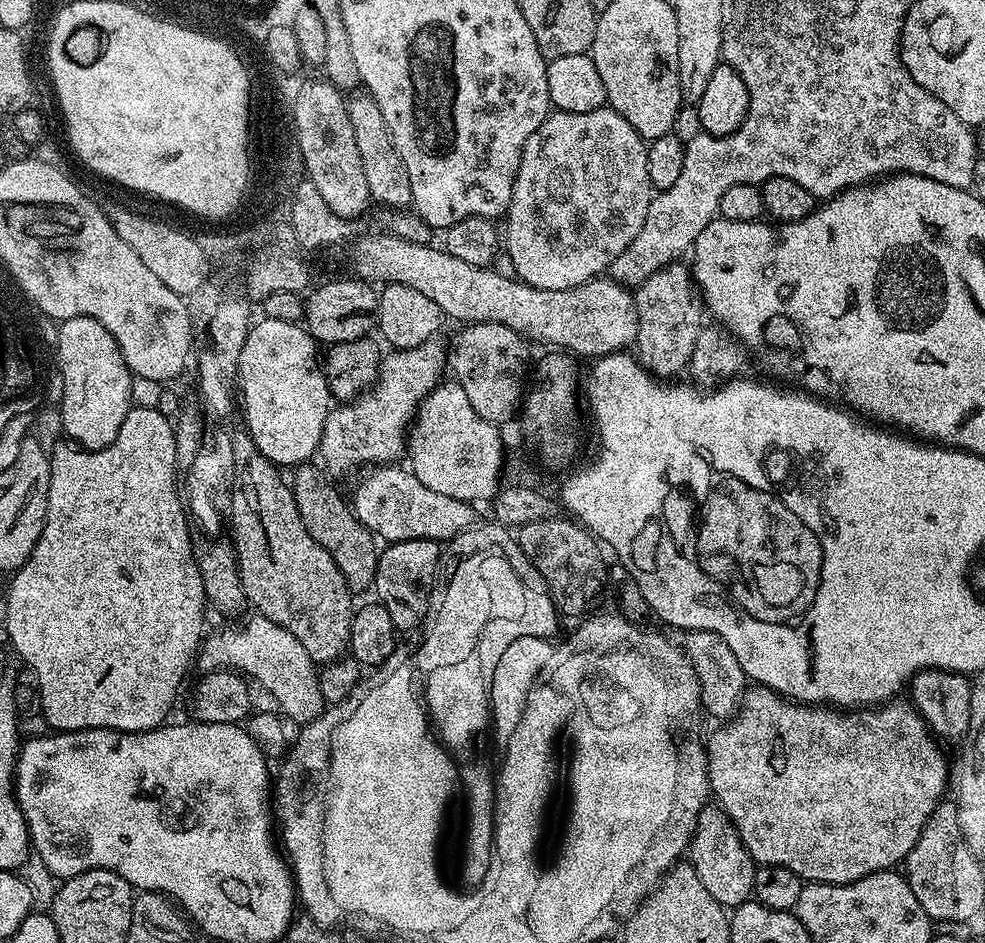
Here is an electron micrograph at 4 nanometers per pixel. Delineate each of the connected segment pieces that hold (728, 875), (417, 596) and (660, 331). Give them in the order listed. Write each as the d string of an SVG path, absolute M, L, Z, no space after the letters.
M706 806L700 811L690 845L690 863L698 878L702 878L702 886L706 886L706 890L710 890L712 897L725 909L734 910L739 904L753 899L752 887L758 865L723 808Z
M397 540L385 548L380 552L376 571L375 599L390 614L397 633L417 631L424 623L428 596L439 570L441 545L434 540Z
M684 262L667 264L641 282L634 295L638 310L638 334L634 341L634 352L640 363L660 378L675 377L672 376L675 372L683 373L694 353L695 339L702 327L702 300L689 265Z

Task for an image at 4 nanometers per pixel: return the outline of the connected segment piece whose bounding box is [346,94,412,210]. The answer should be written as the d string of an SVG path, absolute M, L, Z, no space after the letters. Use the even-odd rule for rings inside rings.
M352 94L347 97L350 122L354 126L354 138L358 142L358 154L362 157L362 170L366 173L366 186L369 197L377 200L377 205L393 210L404 210L411 205L410 174L406 174L406 166L390 138L390 130L386 126L386 118L382 118L382 109L378 102L367 94Z

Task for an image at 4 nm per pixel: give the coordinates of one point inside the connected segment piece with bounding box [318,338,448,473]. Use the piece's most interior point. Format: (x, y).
(371, 430)

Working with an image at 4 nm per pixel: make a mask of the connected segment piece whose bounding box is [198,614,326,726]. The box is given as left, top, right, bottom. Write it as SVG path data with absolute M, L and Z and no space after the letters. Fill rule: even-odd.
M252 614L252 617L244 625L236 624L233 628L220 628L212 637L210 636L203 641L198 652L198 668L200 664L199 671L201 673L232 669L253 681L256 679L276 699L277 706L275 705L275 707L289 721L292 719L296 726L309 724L310 721L316 720L324 712L326 703L321 692L318 666L310 658L310 654L302 646L302 642L299 642L298 638L294 638L294 634L290 634L290 630L282 630L282 626L270 622L270 618Z

